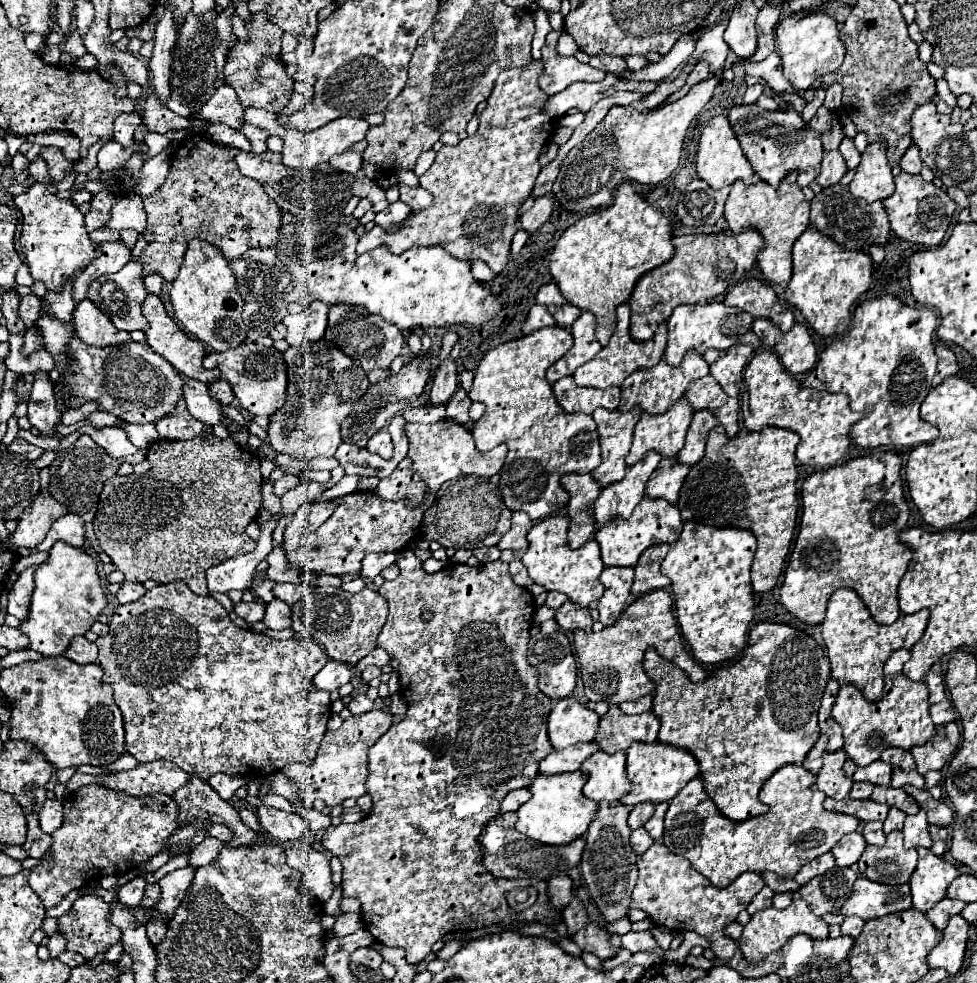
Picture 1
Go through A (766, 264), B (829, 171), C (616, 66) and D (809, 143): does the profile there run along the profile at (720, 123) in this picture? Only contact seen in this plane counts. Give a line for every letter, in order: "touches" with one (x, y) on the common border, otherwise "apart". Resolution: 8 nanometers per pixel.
A: touches (743, 181)
B: apart
C: apart
D: touches (740, 147)

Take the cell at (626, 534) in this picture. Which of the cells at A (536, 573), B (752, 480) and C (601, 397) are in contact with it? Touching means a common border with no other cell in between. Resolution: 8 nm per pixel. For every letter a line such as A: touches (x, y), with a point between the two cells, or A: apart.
A: touches (599, 551)
B: touches (679, 512)
C: apart

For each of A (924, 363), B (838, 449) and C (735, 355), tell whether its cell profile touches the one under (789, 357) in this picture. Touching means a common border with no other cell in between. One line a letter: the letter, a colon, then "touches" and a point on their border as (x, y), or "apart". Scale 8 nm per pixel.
A: touches (814, 365)
B: touches (784, 365)
C: apart

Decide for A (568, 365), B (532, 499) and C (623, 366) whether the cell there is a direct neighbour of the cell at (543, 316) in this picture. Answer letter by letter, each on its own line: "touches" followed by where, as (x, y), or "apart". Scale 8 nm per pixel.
A: apart
B: touches (540, 328)
C: apart

